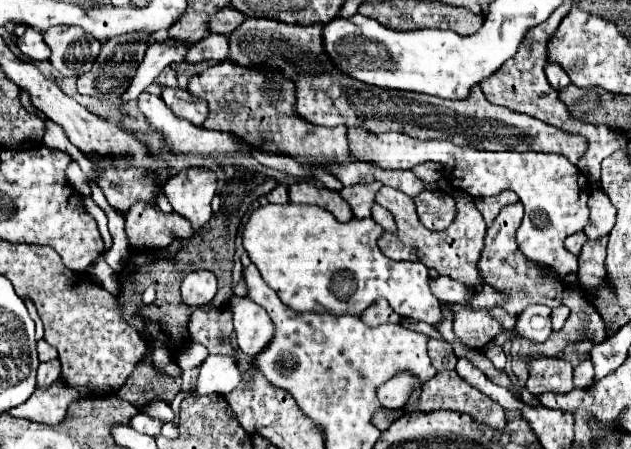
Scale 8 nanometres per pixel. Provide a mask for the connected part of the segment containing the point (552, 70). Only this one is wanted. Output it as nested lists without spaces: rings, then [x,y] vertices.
[[[547,63],[545,69],[547,69],[547,79],[549,79],[549,83],[551,83],[553,89],[557,89],[557,91],[567,89],[567,85],[569,85],[571,81],[569,81],[567,73],[565,73],[557,63]]]

